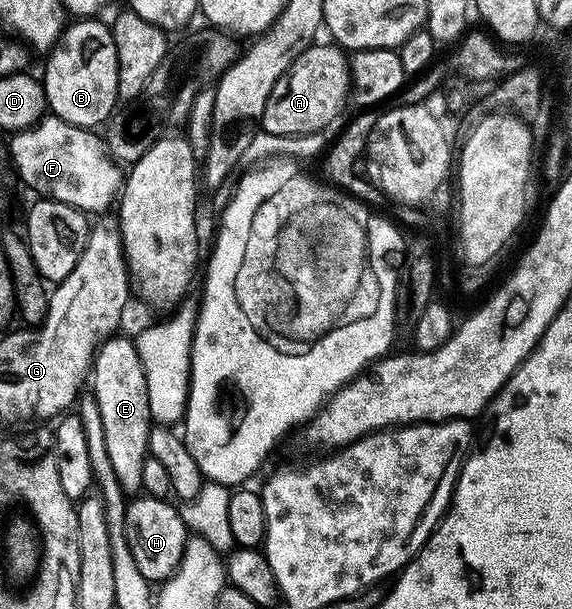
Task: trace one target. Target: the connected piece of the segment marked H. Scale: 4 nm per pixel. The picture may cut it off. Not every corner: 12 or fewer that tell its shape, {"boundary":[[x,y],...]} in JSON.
{"boundary":[[143,493],[124,509],[137,569],[151,585],[179,567],[179,508]]}

